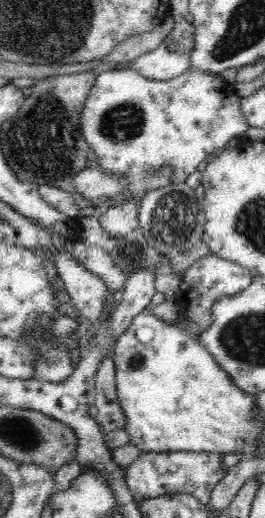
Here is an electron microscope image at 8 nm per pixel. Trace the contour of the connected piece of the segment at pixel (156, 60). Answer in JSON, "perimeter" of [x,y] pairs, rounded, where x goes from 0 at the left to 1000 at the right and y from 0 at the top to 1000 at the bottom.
{"perimeter":[[[672,33],[630,71],[574,100],[551,100],[491,122],[491,135],[562,154],[642,156],[668,151],[725,131],[717,100],[732,73],[728,46]]]}

